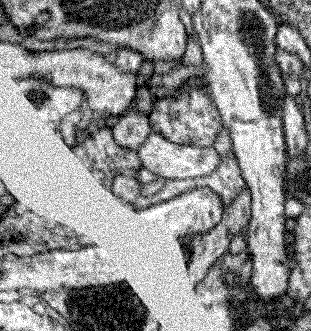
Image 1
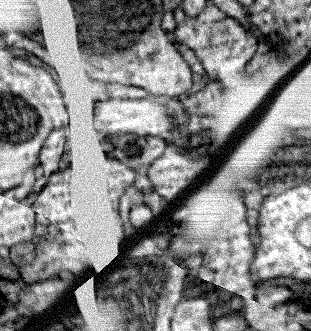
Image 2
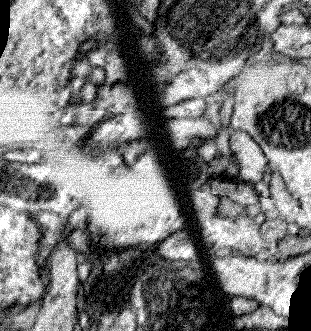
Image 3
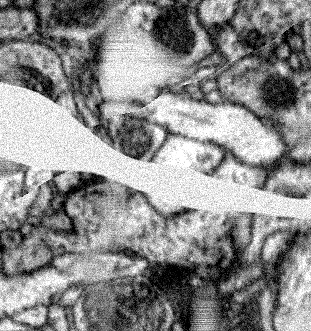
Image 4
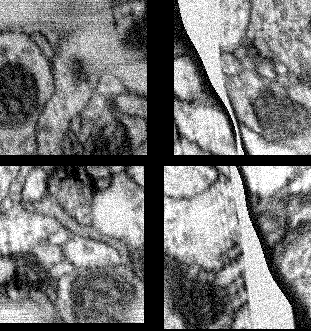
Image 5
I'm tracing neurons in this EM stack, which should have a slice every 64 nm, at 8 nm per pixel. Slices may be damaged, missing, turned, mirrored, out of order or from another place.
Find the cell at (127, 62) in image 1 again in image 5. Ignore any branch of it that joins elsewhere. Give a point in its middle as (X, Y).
(109, 84)

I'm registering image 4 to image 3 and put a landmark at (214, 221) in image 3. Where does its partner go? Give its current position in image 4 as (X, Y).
(63, 226)

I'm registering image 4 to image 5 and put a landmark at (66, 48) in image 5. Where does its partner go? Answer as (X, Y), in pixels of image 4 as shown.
(81, 47)

